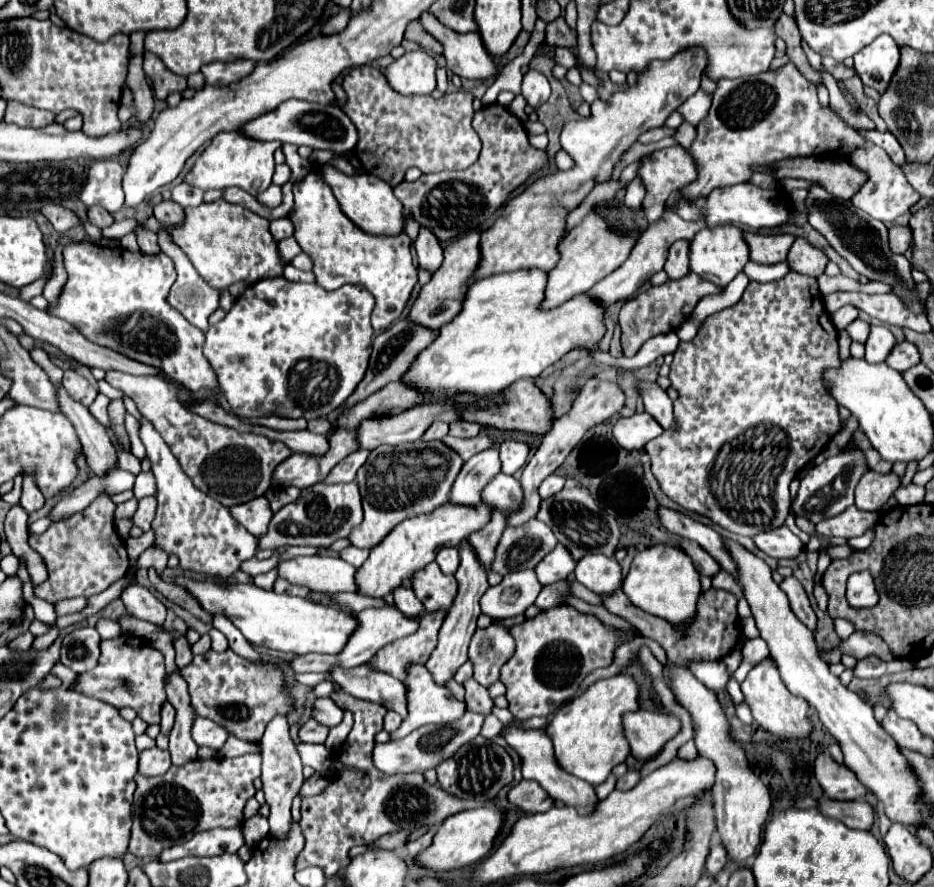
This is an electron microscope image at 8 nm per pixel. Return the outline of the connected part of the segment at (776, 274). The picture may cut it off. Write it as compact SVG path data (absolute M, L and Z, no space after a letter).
M748 261L748 265L744 267L744 273L754 281L776 281L788 271L790 271L788 261L782 261L776 265L758 265L754 261Z

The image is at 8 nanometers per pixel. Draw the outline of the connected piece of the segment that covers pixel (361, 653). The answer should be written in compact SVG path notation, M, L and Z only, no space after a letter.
M384 607L384 609L364 609L360 611L356 617L360 617L360 629L356 629L356 635L352 637L352 641L348 641L348 645L342 649L342 653L338 655L322 655L322 653L310 653L310 655L302 655L298 659L294 659L290 665L294 667L296 673L306 673L306 671L322 671L328 673L332 667L356 667L356 665L364 665L378 649L382 649L384 645L402 639L410 633L414 633L418 629L418 621L402 615L398 609L394 607Z

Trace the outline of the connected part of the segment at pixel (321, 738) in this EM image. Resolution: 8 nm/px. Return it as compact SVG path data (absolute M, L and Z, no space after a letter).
M310 719L300 727L300 739L304 743L324 743L328 737L328 731L330 731L330 727Z

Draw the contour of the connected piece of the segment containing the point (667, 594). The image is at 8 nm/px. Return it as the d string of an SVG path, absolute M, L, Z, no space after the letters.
M658 543L634 557L628 575L624 577L622 591L634 605L644 609L646 613L662 617L670 623L682 623L696 613L696 601L702 593L700 573L696 571L692 559L680 547Z

